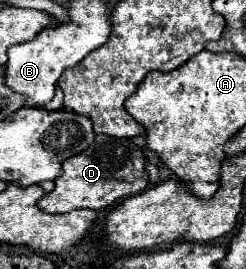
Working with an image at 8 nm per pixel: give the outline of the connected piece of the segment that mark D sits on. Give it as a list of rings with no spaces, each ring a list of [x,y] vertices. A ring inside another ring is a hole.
[[[95,136],[91,146],[87,146],[81,154],[63,162],[63,170],[55,180],[55,188],[45,194],[37,206],[49,214],[63,214],[77,208],[103,210],[117,204],[123,198],[135,196],[143,192],[149,184],[145,172],[145,154],[143,150],[129,138],[113,138],[113,136]]]

